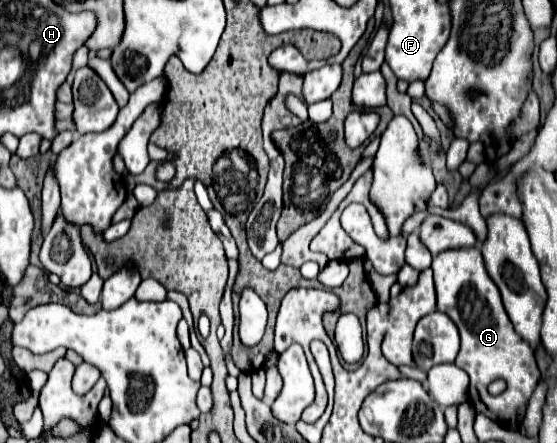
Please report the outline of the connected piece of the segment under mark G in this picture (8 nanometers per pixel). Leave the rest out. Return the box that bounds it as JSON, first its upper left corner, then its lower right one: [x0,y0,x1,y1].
[432,247,540,427]

